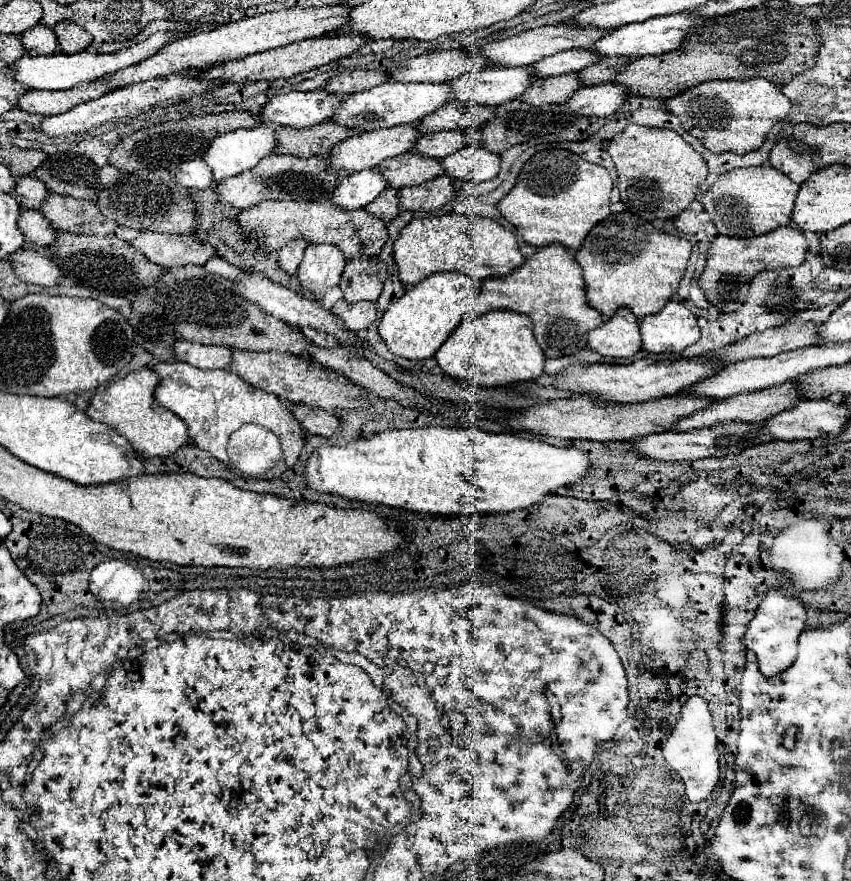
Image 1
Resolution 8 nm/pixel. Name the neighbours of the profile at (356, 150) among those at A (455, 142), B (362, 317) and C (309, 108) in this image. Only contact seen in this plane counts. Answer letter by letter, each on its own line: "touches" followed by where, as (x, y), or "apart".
A: touches (416, 141)
B: apart
C: apart

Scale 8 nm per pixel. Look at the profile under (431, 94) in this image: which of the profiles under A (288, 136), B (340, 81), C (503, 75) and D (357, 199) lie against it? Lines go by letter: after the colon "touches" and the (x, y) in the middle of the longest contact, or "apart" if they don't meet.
A: touches (343, 125)
B: touches (366, 90)
C: touches (452, 89)
D: apart

